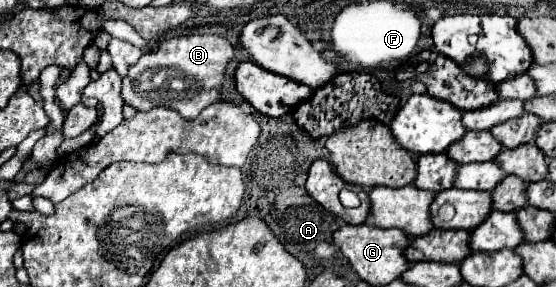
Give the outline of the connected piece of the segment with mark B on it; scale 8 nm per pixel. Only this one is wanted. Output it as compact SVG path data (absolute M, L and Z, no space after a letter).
M184 35L160 43L156 51L144 53L122 79L122 99L138 111L154 107L170 107L184 119L194 119L198 113L218 99L218 89L224 81L226 63L232 59L234 47L218 35Z

